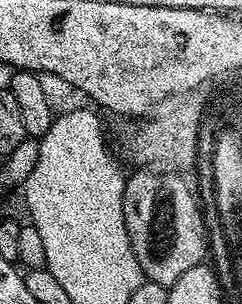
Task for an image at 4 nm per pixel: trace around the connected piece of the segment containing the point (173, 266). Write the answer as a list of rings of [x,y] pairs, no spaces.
[[[139,168],[136,174],[126,179],[123,196],[123,215],[129,232],[129,240],[133,252],[139,261],[139,267],[143,270],[144,279],[148,282],[156,282],[165,287],[170,287],[189,268],[200,265],[207,254],[207,230],[203,227],[204,215],[195,211],[195,203],[191,200],[190,191],[192,183],[187,183],[186,177],[175,172],[158,174],[155,168]]]

